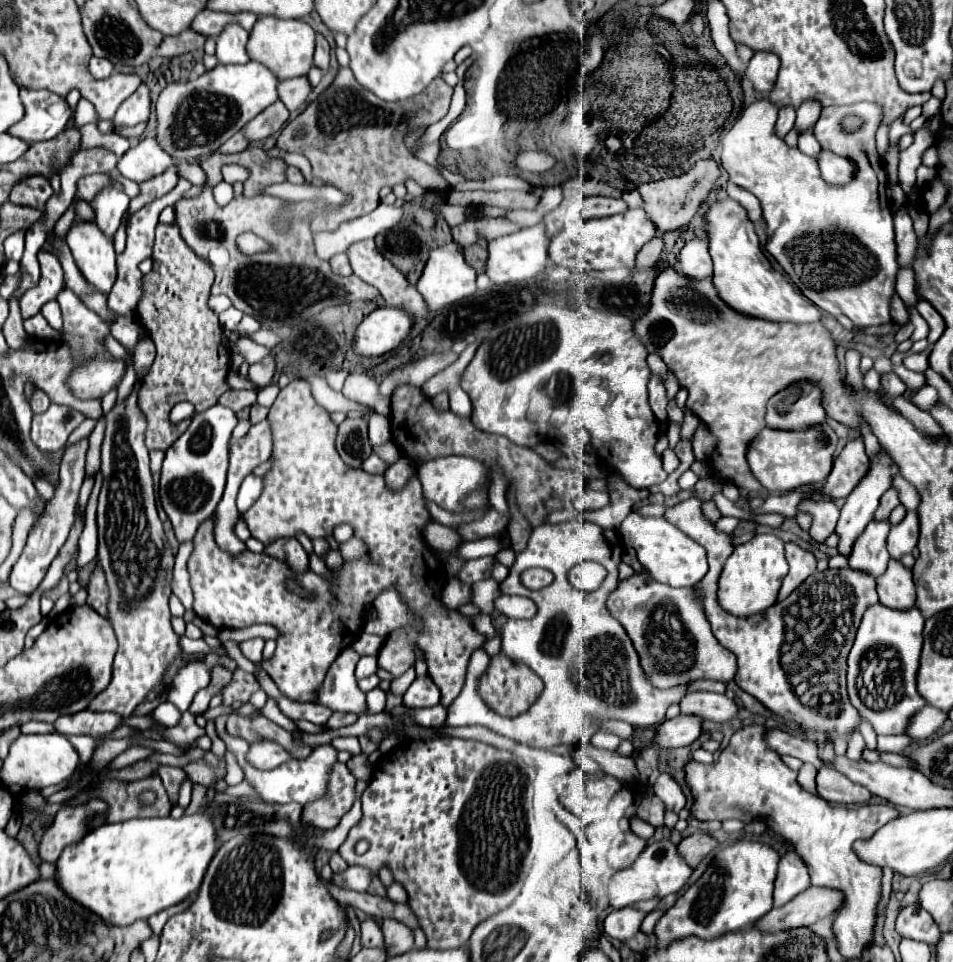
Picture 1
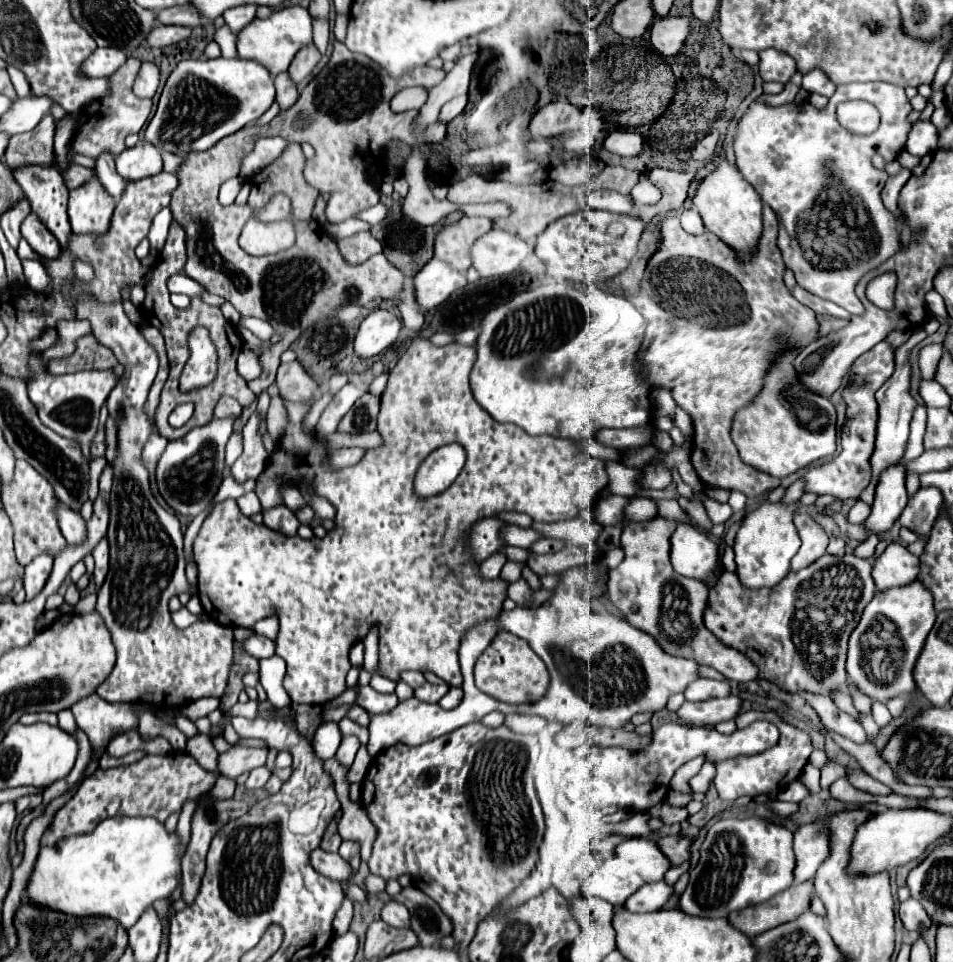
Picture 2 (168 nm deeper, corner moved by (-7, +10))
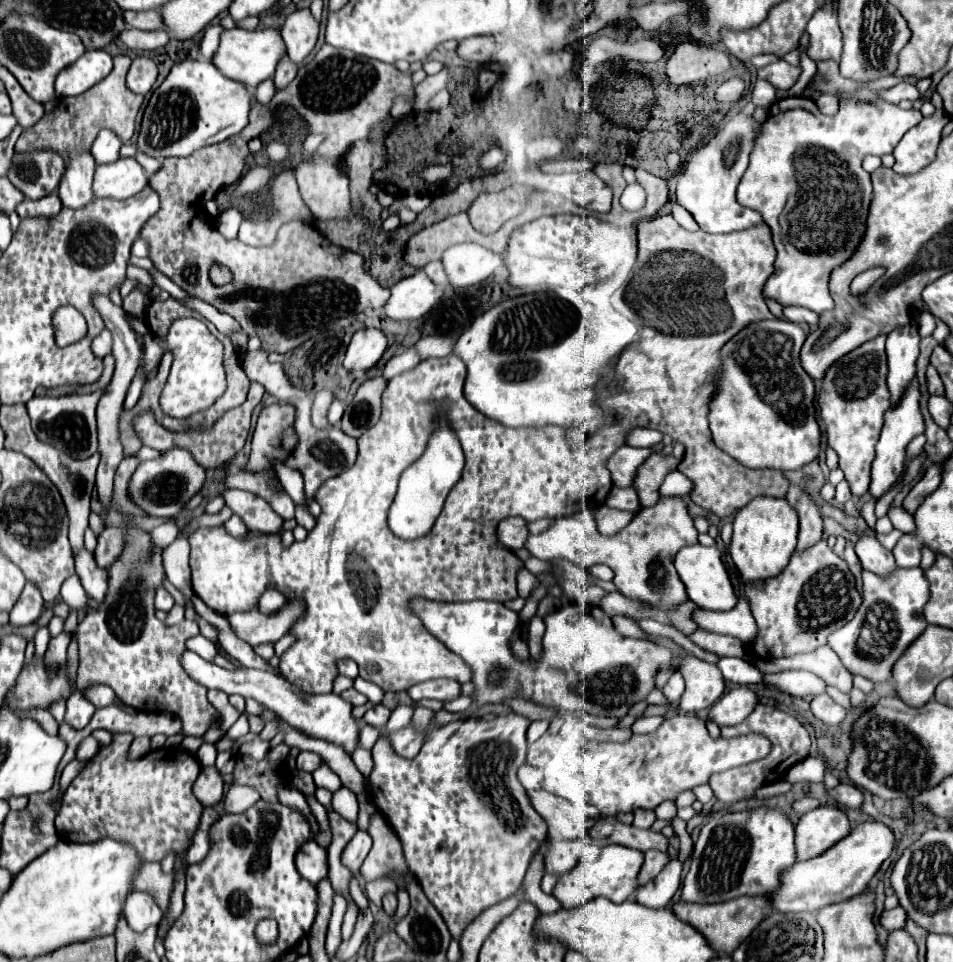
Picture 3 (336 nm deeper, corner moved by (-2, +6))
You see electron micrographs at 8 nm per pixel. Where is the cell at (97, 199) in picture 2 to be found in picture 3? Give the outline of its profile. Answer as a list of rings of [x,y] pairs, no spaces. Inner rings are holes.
[[[90,152],[72,154],[68,160],[68,172],[64,172],[64,180],[58,186],[58,196],[64,208],[84,208],[96,200],[92,182],[94,182],[96,162]]]

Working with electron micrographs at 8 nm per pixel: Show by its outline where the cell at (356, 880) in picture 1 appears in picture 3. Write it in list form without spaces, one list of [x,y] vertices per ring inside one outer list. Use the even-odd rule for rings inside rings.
[[[314,840],[306,842],[296,854],[296,868],[310,884],[318,884],[328,876],[328,854],[326,848],[318,846]]]

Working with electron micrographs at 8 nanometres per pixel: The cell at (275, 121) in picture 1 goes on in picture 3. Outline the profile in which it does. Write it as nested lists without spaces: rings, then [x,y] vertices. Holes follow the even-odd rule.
[[[284,56],[284,60],[280,62],[280,68],[276,68],[276,74],[274,74],[274,84],[276,84],[276,90],[282,90],[286,88],[294,78],[296,78],[296,64],[292,64],[288,60],[288,56]]]

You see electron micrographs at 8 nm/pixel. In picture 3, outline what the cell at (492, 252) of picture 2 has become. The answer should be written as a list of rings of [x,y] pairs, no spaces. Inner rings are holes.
[[[464,242],[444,252],[442,264],[452,286],[472,286],[488,280],[502,268],[504,254],[496,254],[474,242]]]

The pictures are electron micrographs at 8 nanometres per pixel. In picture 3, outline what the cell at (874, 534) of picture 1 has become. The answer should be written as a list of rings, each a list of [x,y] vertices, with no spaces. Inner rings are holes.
[[[914,378],[914,382],[910,384],[910,388],[904,396],[904,402],[900,402],[896,408],[888,410],[884,416],[884,428],[882,428],[880,440],[876,444],[876,460],[872,464],[872,482],[870,482],[870,494],[876,500],[880,500],[902,478],[902,474],[904,474],[902,462],[906,456],[906,444],[914,436],[924,432],[924,420],[922,420],[922,414],[918,408],[918,398],[920,398],[920,392],[918,392],[918,382]]]

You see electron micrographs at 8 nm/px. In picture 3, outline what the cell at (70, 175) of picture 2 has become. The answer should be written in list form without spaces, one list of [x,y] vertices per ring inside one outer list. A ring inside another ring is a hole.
[[[52,150],[22,154],[16,152],[8,180],[24,192],[26,198],[38,200],[56,192],[62,176],[66,172],[66,162]]]

